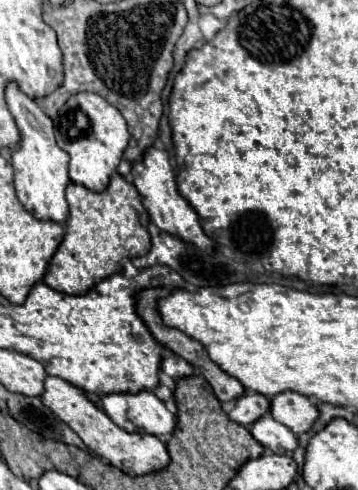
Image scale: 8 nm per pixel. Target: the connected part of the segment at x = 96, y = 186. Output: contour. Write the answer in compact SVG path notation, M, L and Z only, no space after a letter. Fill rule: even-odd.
M76 94L58 112L56 144L70 156L70 178L92 192L104 192L122 160L130 132L122 114L98 94Z

